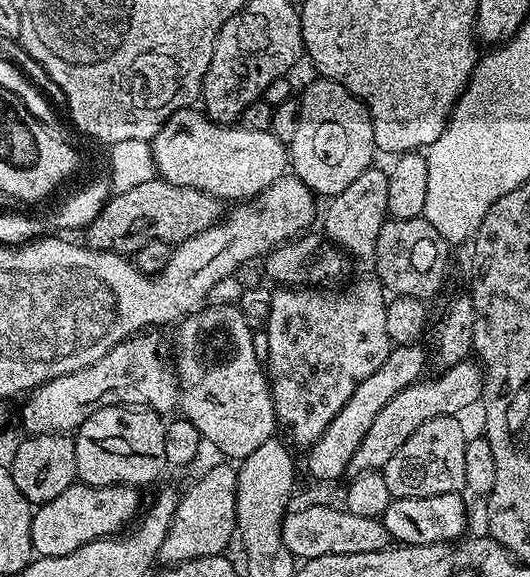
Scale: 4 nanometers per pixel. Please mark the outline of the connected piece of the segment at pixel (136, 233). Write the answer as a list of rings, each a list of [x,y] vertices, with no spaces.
[[[153,179],[109,197],[98,217],[86,228],[86,241],[93,249],[121,255],[135,255],[151,241],[165,241],[175,247],[206,231],[206,227],[216,224],[225,213],[225,206],[218,197],[194,187],[178,187],[169,181]]]

